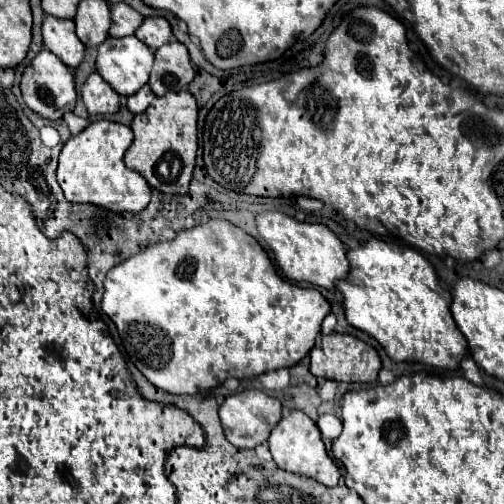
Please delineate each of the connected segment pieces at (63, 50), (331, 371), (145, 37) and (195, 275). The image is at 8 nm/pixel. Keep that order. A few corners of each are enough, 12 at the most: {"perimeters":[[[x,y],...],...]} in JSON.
{"perimeters":[[[45,15],[43,43],[71,69],[85,47],[71,19]],[[321,335],[315,377],[375,383],[379,353],[359,337]],[[147,17],[135,37],[157,51],[169,43],[171,27],[163,17]],[[223,219],[109,269],[167,393],[293,367],[329,301]]]}

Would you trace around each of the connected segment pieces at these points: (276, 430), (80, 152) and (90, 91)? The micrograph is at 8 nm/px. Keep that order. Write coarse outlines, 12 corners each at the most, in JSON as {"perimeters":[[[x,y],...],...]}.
{"perimeters":[[[289,411],[269,447],[279,469],[327,487],[339,467],[317,425]],[[97,119],[63,145],[71,203],[143,211],[151,187],[123,163],[131,127]],[[91,73],[81,97],[91,115],[115,113],[119,95]]]}

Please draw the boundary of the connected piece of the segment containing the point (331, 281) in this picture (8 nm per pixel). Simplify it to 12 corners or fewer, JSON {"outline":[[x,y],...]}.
{"outline":[[277,211],[257,231],[293,281],[335,289],[345,247],[321,223]]}

